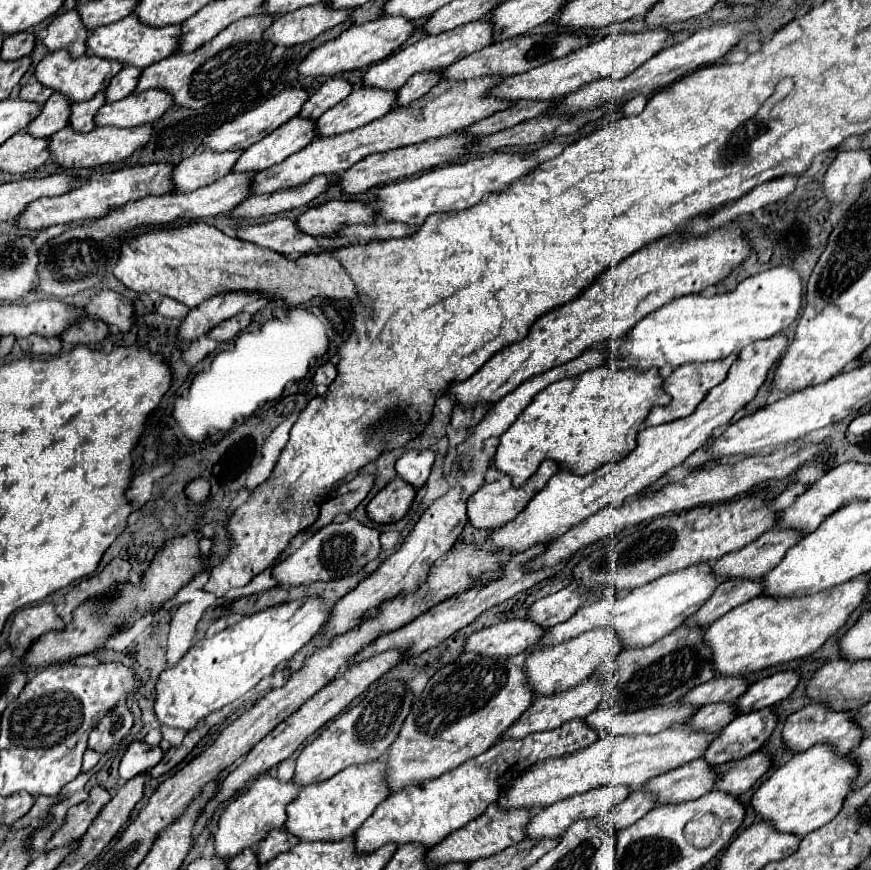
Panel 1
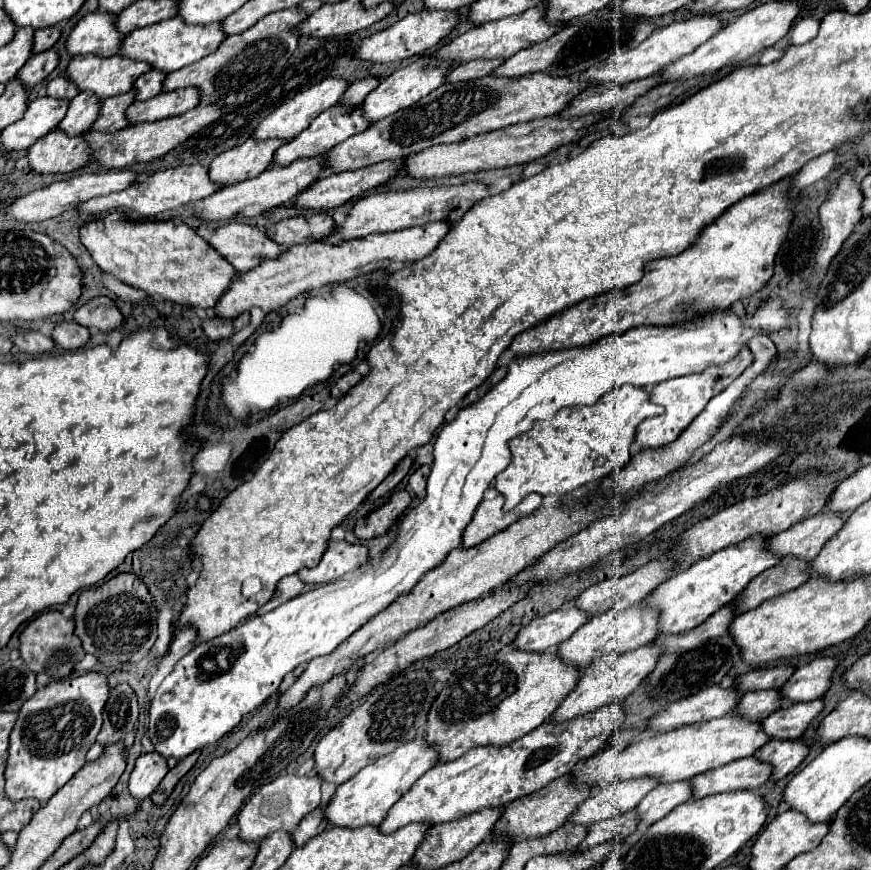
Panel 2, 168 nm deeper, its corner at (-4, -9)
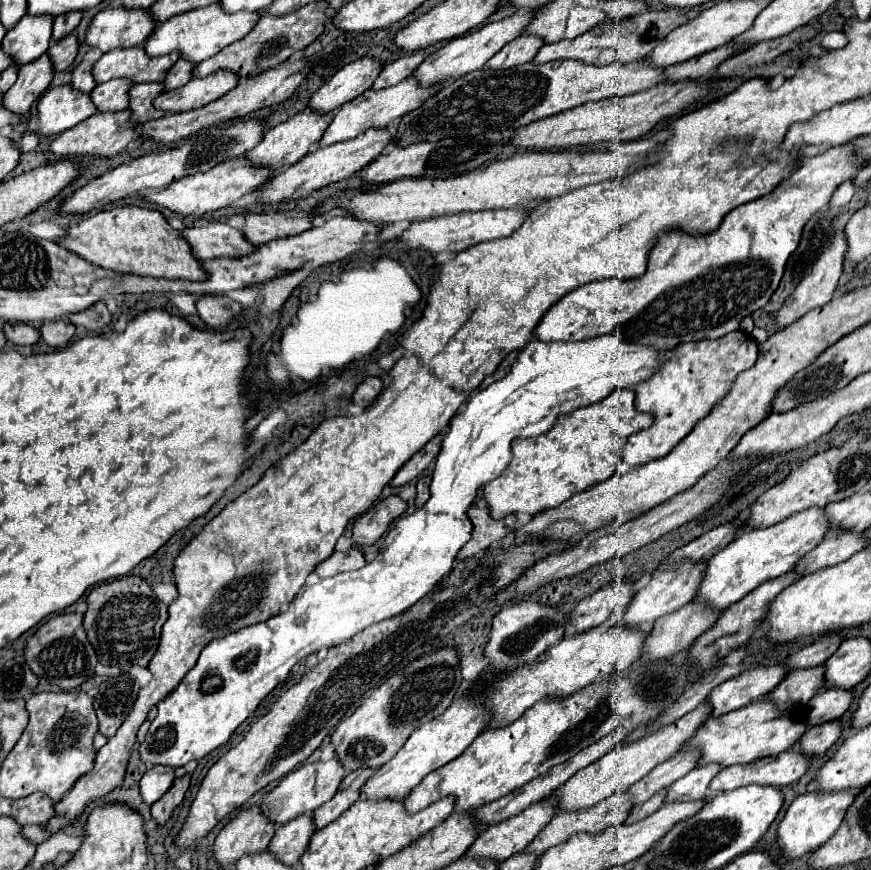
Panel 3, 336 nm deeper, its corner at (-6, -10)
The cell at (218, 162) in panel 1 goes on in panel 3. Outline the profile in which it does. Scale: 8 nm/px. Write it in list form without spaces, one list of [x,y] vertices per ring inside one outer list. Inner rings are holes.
[[[300,112],[292,118],[288,118],[286,122],[270,128],[264,136],[264,140],[250,150],[246,156],[256,164],[256,166],[268,166],[274,170],[284,170],[292,164],[296,164],[298,160],[302,160],[314,146],[318,146],[322,134],[326,132],[328,124],[332,122],[332,114],[308,114],[308,112]]]

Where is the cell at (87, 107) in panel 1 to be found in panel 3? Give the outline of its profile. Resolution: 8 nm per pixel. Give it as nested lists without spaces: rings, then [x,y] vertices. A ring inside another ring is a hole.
[[[148,82],[148,84],[134,84],[130,90],[130,110],[132,110],[132,120],[136,122],[148,122],[154,118],[164,116],[166,112],[160,114],[160,110],[156,110],[152,106],[152,100],[162,94],[164,84],[162,82]]]

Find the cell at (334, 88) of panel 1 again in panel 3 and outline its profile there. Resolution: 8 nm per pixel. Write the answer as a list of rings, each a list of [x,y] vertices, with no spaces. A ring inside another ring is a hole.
[[[420,50],[420,52],[414,52],[412,56],[402,56],[402,58],[398,58],[396,62],[388,64],[388,66],[380,72],[380,76],[376,78],[372,90],[396,86],[396,84],[402,82],[404,78],[408,78],[408,76],[420,66],[420,62],[424,62],[426,58],[428,58],[428,54],[422,52],[422,50]]]

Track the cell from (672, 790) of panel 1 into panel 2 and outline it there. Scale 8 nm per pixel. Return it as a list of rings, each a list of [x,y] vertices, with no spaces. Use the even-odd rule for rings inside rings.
[[[754,757],[732,761],[718,769],[710,769],[690,779],[692,797],[702,799],[708,795],[738,791],[738,789],[758,789],[770,777],[770,767]]]

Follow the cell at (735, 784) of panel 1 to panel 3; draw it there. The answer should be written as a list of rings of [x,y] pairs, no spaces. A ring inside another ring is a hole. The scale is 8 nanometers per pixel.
[[[832,720],[820,726],[812,726],[802,740],[796,744],[796,750],[804,752],[806,756],[822,756],[842,734],[840,720]]]

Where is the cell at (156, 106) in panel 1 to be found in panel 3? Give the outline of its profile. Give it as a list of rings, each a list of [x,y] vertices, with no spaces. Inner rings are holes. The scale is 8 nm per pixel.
[[[228,70],[212,72],[206,78],[190,80],[182,88],[176,88],[172,92],[162,92],[154,100],[154,106],[164,112],[194,110],[194,108],[206,106],[206,104],[218,100],[220,96],[224,96],[226,92],[230,92],[238,84],[238,80],[240,80],[240,76],[236,76],[236,72],[228,72]]]

